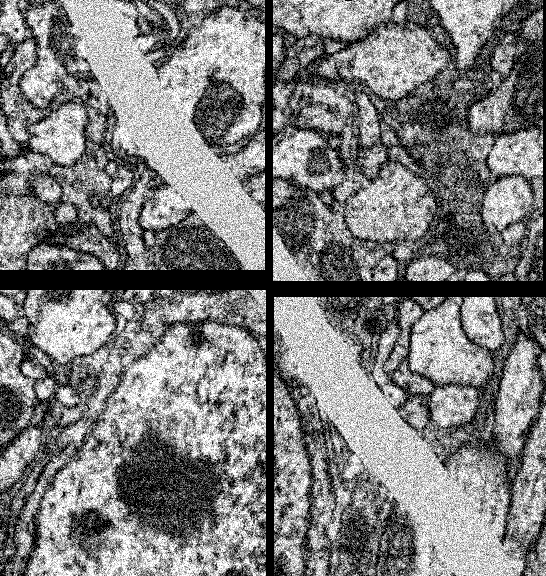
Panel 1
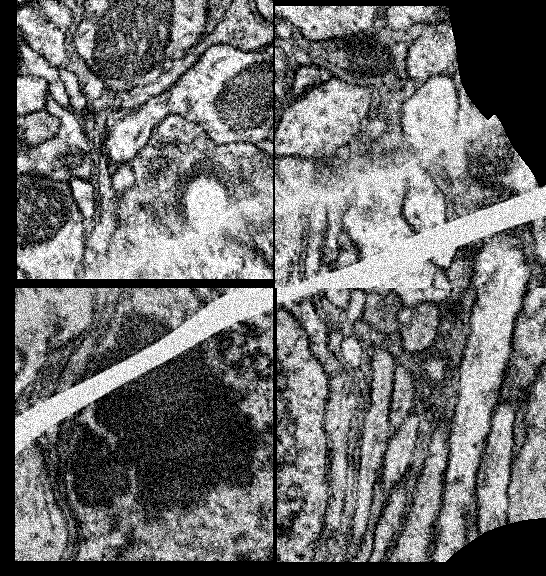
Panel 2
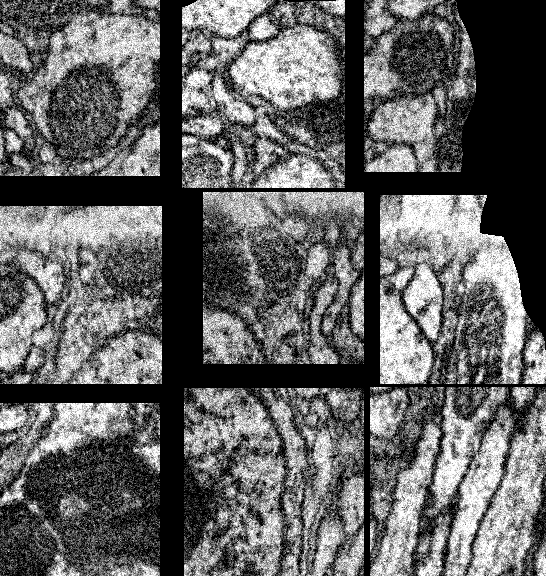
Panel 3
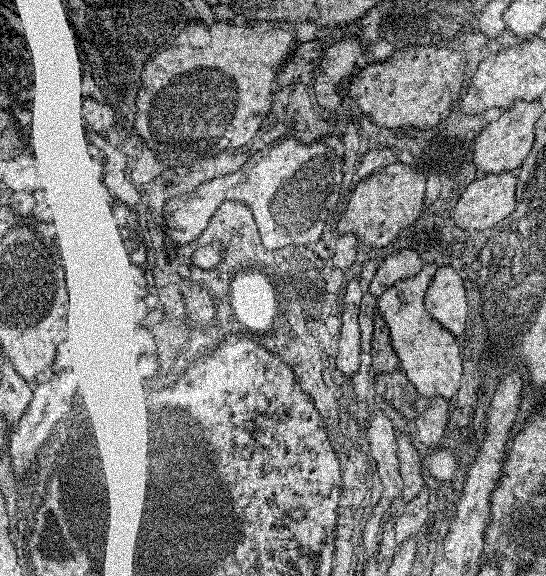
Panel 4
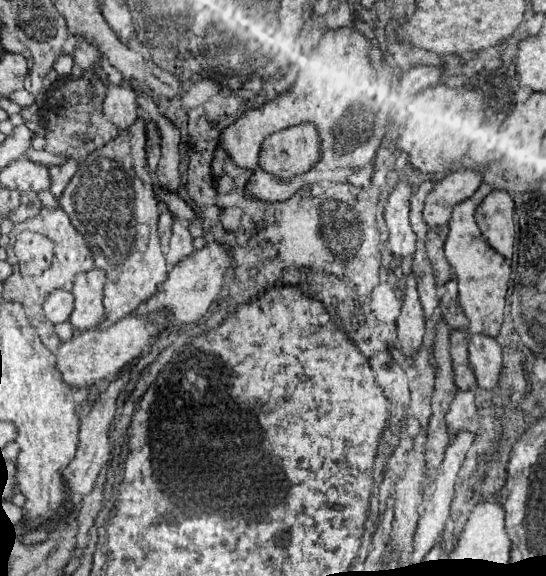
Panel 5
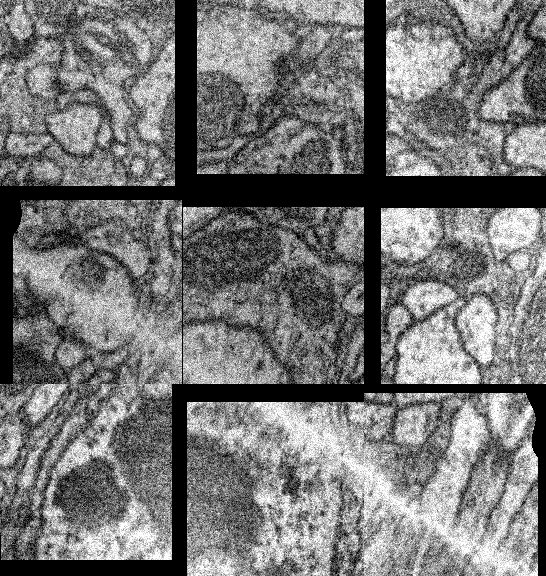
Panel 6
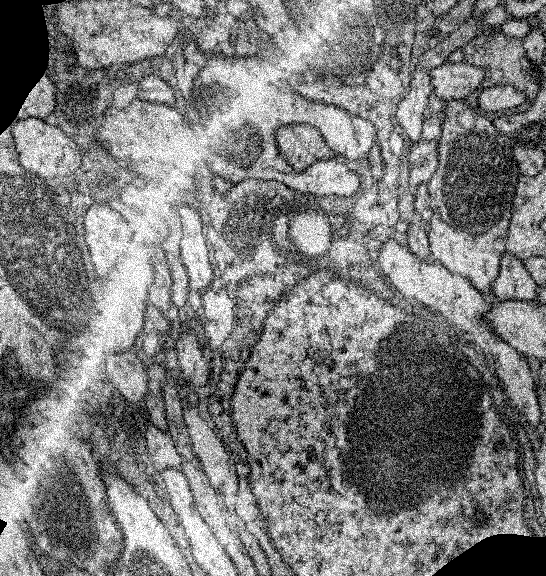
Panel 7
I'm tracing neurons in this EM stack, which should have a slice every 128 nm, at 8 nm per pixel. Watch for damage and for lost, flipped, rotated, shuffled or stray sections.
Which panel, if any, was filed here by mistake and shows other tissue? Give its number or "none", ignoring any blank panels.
none

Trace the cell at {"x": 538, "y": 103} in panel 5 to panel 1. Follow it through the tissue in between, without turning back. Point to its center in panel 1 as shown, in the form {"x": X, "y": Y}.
{"x": 507, "y": 201}

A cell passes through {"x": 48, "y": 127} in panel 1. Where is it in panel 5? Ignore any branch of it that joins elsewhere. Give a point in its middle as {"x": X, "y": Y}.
{"x": 120, "y": 103}

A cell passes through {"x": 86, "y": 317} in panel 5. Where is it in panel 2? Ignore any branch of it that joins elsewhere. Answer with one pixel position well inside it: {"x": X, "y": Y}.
{"x": 30, "y": 331}

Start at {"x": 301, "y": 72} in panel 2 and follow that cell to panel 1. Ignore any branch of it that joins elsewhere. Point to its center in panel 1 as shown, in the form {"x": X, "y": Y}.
{"x": 370, "y": 160}

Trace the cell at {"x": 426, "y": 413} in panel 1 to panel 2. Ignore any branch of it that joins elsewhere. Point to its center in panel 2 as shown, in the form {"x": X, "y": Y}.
{"x": 381, "y": 311}

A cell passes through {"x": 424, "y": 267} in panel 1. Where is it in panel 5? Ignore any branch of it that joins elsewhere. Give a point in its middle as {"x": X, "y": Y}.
{"x": 459, "y": 186}

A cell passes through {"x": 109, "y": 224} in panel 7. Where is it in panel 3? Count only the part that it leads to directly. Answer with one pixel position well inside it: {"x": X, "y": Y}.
{"x": 423, "y": 299}

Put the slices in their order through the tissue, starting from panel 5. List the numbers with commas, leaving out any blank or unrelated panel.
5, 7, 4, 2, 3, 6, 1

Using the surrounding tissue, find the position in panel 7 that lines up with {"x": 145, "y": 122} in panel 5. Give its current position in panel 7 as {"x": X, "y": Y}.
{"x": 430, "y": 95}

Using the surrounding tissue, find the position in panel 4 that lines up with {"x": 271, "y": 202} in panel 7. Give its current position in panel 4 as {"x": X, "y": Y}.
{"x": 280, "y": 266}

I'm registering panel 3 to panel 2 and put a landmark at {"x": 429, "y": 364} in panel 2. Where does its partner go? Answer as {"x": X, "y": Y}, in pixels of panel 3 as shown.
{"x": 399, "y": 447}

